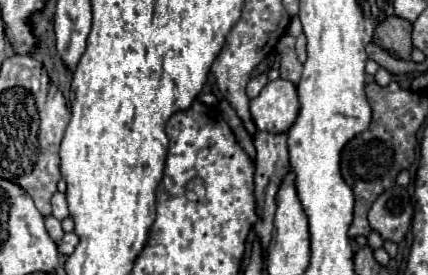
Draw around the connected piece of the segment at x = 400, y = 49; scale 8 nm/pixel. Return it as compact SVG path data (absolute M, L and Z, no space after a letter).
M387 18L385 22L381 22L381 26L377 26L373 42L377 46L381 46L383 50L391 52L397 58L409 60L411 58L411 24L403 18Z

